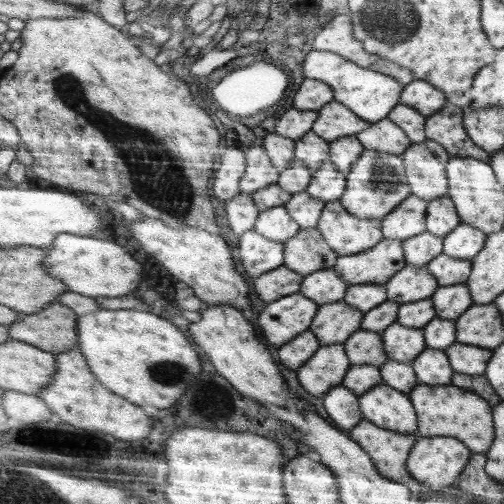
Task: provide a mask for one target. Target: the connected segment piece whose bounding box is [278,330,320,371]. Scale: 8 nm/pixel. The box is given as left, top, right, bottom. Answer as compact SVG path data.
M310 330L304 331L296 339L278 348L278 358L284 366L297 371L300 366L304 366L304 363L312 358L318 348L320 348L320 342L314 333Z

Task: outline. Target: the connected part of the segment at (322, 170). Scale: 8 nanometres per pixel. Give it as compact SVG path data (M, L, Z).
M328 160L324 161L317 172L312 174L305 192L312 196L311 198L318 198L326 204L338 201L345 192L345 187L345 177Z

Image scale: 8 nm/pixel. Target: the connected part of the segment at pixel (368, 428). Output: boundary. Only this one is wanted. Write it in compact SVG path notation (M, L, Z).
M364 419L351 428L349 435L369 453L382 476L400 481L402 484L408 484L416 495L423 498L429 497L429 488L424 483L418 482L408 470L410 451L413 450L420 438L416 432L413 434L394 432L394 430L378 428L378 425L372 424L372 421Z

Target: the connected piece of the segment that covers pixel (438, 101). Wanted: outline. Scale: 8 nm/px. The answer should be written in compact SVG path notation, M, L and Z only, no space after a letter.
M414 80L410 84L403 85L399 103L412 106L414 110L418 110L422 116L428 118L447 104L447 100L446 96L434 88L430 82Z

